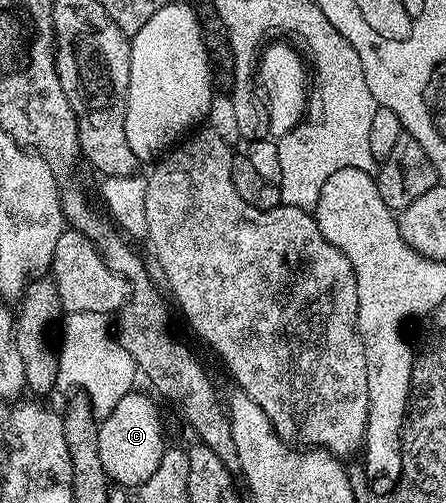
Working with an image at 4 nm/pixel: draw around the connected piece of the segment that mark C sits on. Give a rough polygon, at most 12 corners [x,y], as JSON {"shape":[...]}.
{"shape":[[122,395],[99,422],[109,482],[141,485],[166,448],[160,409]]}

